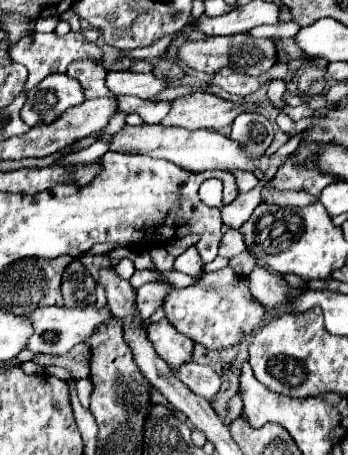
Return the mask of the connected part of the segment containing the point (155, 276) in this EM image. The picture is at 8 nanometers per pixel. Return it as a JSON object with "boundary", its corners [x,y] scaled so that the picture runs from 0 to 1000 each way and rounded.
{"boundary":[[[391,596],[391,600],[379,604],[379,613],[374,613],[374,626],[379,626],[385,635],[397,635],[402,626],[431,622],[431,618],[471,618],[471,622],[483,622],[454,596]]]}

